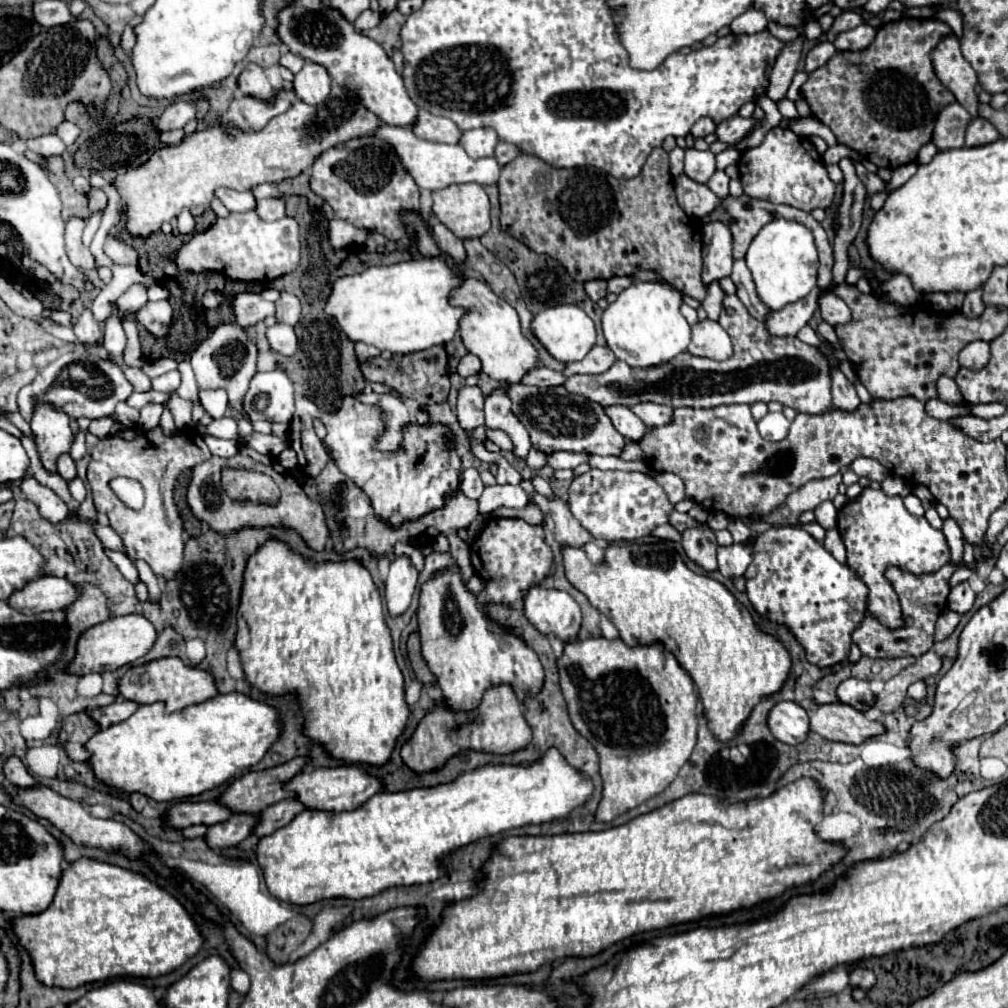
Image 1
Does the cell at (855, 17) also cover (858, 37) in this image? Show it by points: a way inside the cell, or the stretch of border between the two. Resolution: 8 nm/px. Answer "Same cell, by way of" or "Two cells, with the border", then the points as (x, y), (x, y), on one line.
Two cells, with the border (833, 43), (834, 39), (837, 37), (837, 34), (856, 28), (857, 26), (864, 24), (865, 22)

